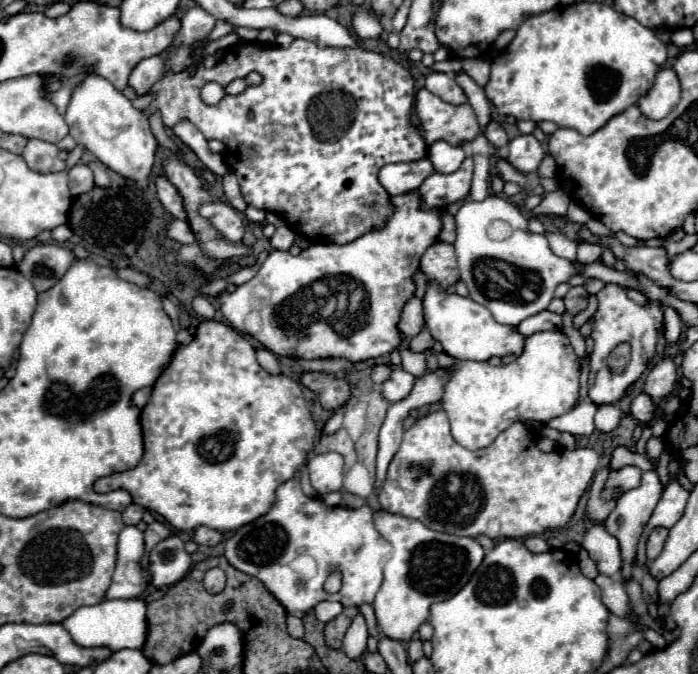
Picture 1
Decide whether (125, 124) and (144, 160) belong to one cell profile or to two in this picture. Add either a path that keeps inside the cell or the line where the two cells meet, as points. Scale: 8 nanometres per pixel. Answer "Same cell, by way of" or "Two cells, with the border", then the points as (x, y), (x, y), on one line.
Same cell, by way of (134, 120)

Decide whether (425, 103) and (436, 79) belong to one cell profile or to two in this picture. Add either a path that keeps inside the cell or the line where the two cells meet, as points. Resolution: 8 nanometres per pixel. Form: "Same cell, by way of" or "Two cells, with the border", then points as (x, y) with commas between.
Two cells, with the border (424, 87), (432, 92), (432, 94), (442, 98), (444, 102), (455, 105), (467, 103)

